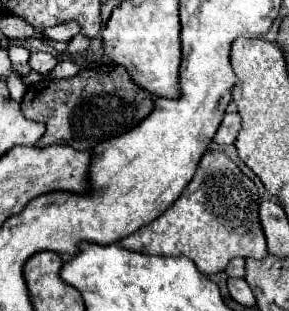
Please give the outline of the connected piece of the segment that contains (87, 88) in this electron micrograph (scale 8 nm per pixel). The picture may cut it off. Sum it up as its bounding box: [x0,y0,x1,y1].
[21,66,155,150]

